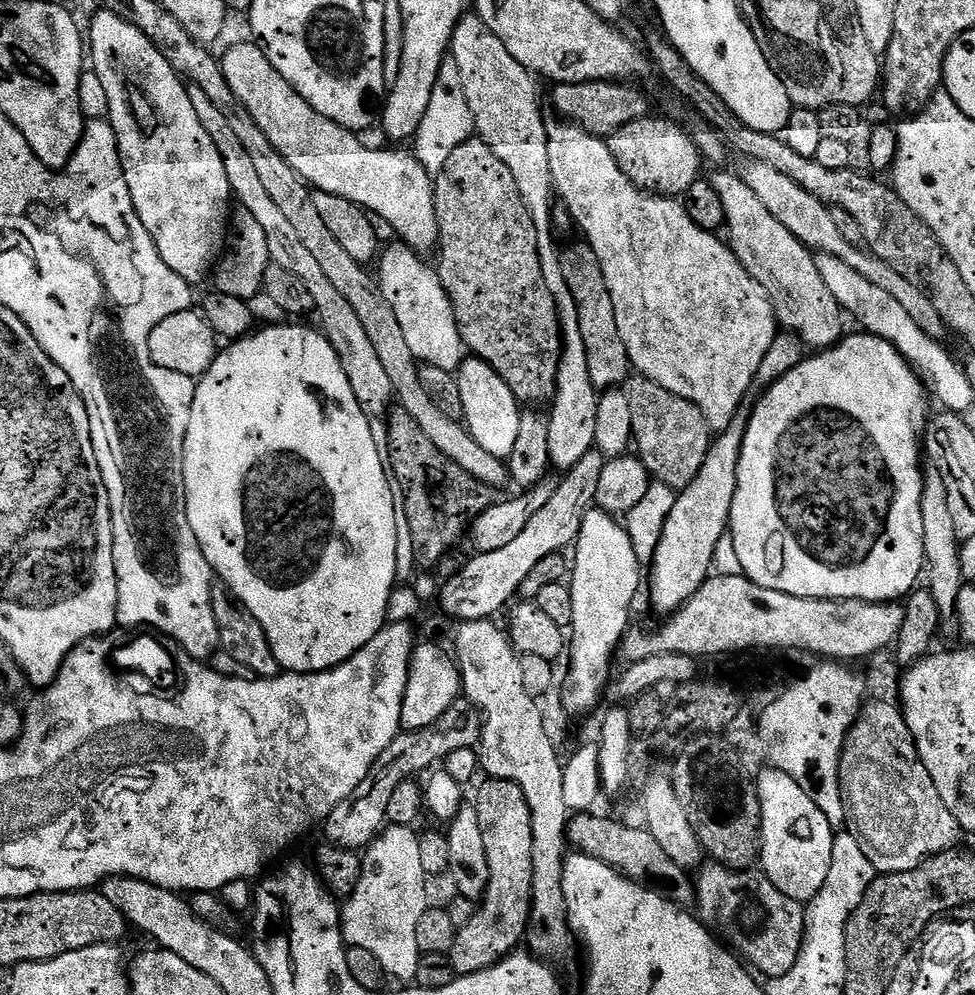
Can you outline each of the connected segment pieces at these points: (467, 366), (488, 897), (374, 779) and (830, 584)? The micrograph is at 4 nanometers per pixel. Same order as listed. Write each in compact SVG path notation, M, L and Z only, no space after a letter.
M465 359L458 373L464 420L468 432L489 454L506 458L514 450L514 441L518 438L518 422L520 421L521 405L516 395L502 382L500 375L485 360Z
M485 779L480 793L474 797L478 810L478 826L482 826L482 842L486 842L486 862L490 862L490 882L488 893L479 901L474 918L466 926L458 929L454 946L446 953L448 961L454 966L457 977L478 974L505 960L521 947L528 931L528 919L532 909L532 887L534 886L534 834L532 833L532 815L526 802L526 794L514 782L509 780Z
M461 698L452 703L450 710L446 710L446 714L438 718L438 722L413 732L401 731L400 735L394 738L394 742L390 742L386 750L382 750L370 774L366 774L360 785L342 802L338 802L338 806L334 806L326 821L327 843L335 844L337 848L367 849L385 827L386 806L390 806L390 797L393 796L394 790L398 790L404 780L419 777L419 772L427 773L435 769L439 760L444 760L447 756L455 757L458 750L476 748L483 729L484 718L480 711L472 707L469 700Z
M845 335L839 344L809 355L798 366L794 366L790 374L775 380L759 397L756 409L751 409L738 462L738 486L734 490L730 538L734 542L734 550L738 550L738 562L742 562L743 575L763 588L794 594L798 598L869 600L882 604L907 597L917 587L916 579L919 576L921 579L925 571L922 490L926 472L920 469L920 456L922 460L922 425L925 423L924 411L928 408L924 401L926 384L889 340L880 336L859 335Z

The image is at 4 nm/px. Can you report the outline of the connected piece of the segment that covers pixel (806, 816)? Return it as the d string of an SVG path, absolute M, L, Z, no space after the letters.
M768 766L760 777L755 777L754 783L762 810L758 864L763 875L782 894L801 902L813 900L818 890L822 890L822 882L826 882L830 870L834 829L826 822L826 814L810 802L810 794L790 774Z

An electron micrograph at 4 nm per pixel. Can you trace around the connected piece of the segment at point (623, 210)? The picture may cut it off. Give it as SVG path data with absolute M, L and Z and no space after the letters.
M554 122L548 124L548 149L550 150L550 174L557 197L564 199L566 212L574 221L575 227L584 231L583 239L598 254L598 262L602 262L602 274L606 274L606 288L610 290L610 302L614 302L614 319L618 321L618 334L622 334L622 342L626 342L626 354L629 365L639 375L658 382L670 394L678 394L678 398L686 398L702 410L708 427L713 433L724 432L730 426L737 412L741 411L744 395L753 391L758 374L758 366L762 366L762 358L766 358L766 350L774 346L774 338L778 335L778 321L776 319L776 306L772 303L771 296L759 282L738 262L738 258L732 253L731 247L717 233L702 230L690 218L690 214L684 209L679 199L671 196L661 196L651 190L639 188L626 176L614 154L608 148L607 139L595 136L580 125L571 122Z

